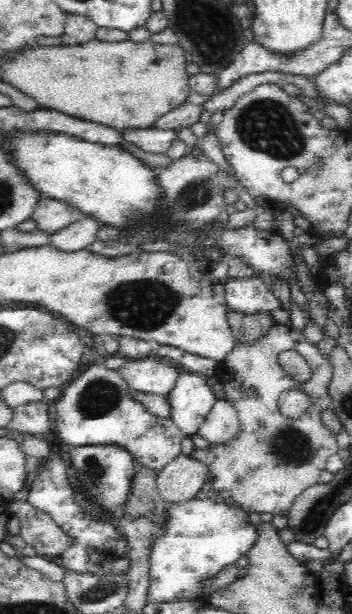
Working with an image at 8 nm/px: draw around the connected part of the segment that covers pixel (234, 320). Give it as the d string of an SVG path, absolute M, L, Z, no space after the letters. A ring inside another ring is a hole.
M227 306L225 316L234 334L236 343L244 343L245 341L252 341L256 339L264 330L274 325L272 313L269 311L255 314L240 313L230 306Z

